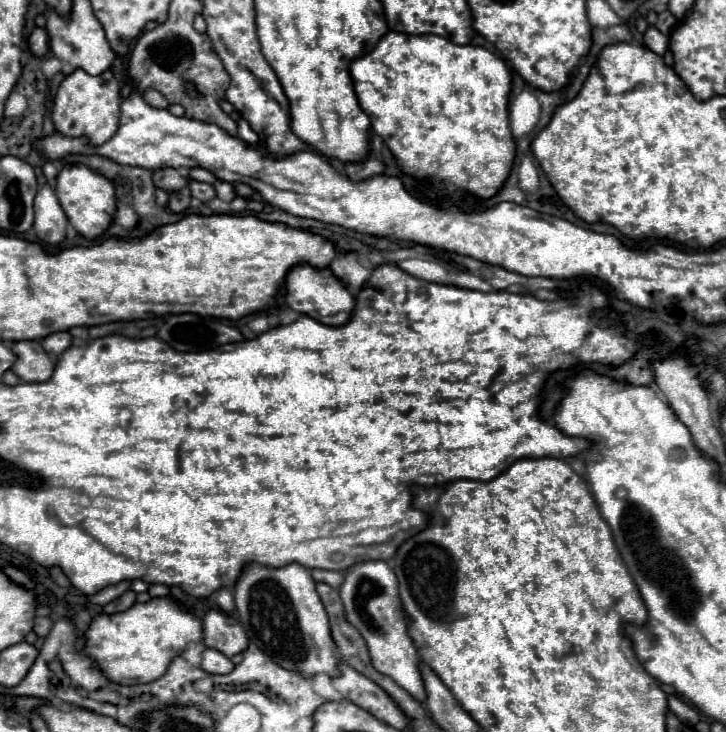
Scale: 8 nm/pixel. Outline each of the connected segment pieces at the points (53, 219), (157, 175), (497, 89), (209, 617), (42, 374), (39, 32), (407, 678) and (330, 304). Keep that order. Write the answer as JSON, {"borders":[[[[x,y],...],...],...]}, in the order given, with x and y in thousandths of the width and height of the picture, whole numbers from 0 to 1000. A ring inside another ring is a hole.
{"borders":[[[[67,251],[56,254],[48,268],[48,317],[54,328],[65,333],[79,333],[90,325],[92,295]]],[[[222,230],[222,232],[211,235],[211,251],[230,262],[241,262],[241,260],[258,254],[258,243],[249,240],[247,232],[241,232],[241,230]]],[[[533,44],[508,74],[486,82],[481,96],[483,96],[483,107],[489,112],[492,134],[497,139],[497,148],[503,150],[503,156],[511,161],[514,178],[530,191],[530,197],[536,199],[536,205],[541,208],[541,213],[547,216],[547,221],[558,238],[566,238],[572,243],[594,243],[594,251],[588,257],[591,268],[599,270],[599,268],[610,268],[610,265],[624,265],[629,257],[638,257],[660,270],[676,270],[685,265],[685,260],[693,254],[696,243],[701,240],[707,216],[709,216],[709,191],[707,191],[707,183],[701,175],[701,156],[698,156],[704,98],[693,79],[687,79],[685,74],[679,74],[676,68],[671,68],[665,63],[646,63],[646,60],[629,63],[621,55],[607,52],[607,49],[566,49],[566,46],[552,46],[552,44]]],[[[291,833],[280,844],[280,880],[318,899],[340,888],[343,872],[326,844],[304,833]]],[[[51,464],[15,467],[15,478],[23,486],[15,505],[32,522],[65,522],[70,516],[76,489],[67,486]]],[[[48,38],[40,49],[40,68],[48,79],[59,79],[67,71],[67,52],[59,38]]],[[[528,765],[486,770],[481,779],[475,779],[475,792],[467,803],[467,811],[481,850],[497,863],[508,883],[517,915],[539,923],[569,954],[585,959],[585,943],[577,918],[577,891],[561,863],[563,847],[552,833],[552,820],[547,814],[547,787],[536,770]]],[[[406,361],[393,377],[393,413],[401,423],[428,432],[450,445],[472,445],[483,437],[489,423],[489,407],[483,396],[453,369],[426,361]]]]}

